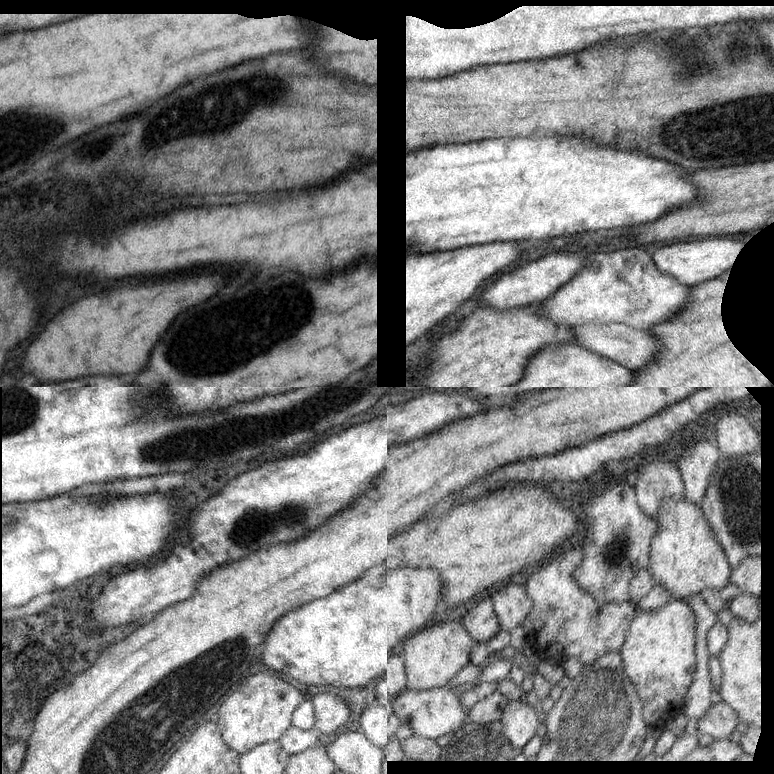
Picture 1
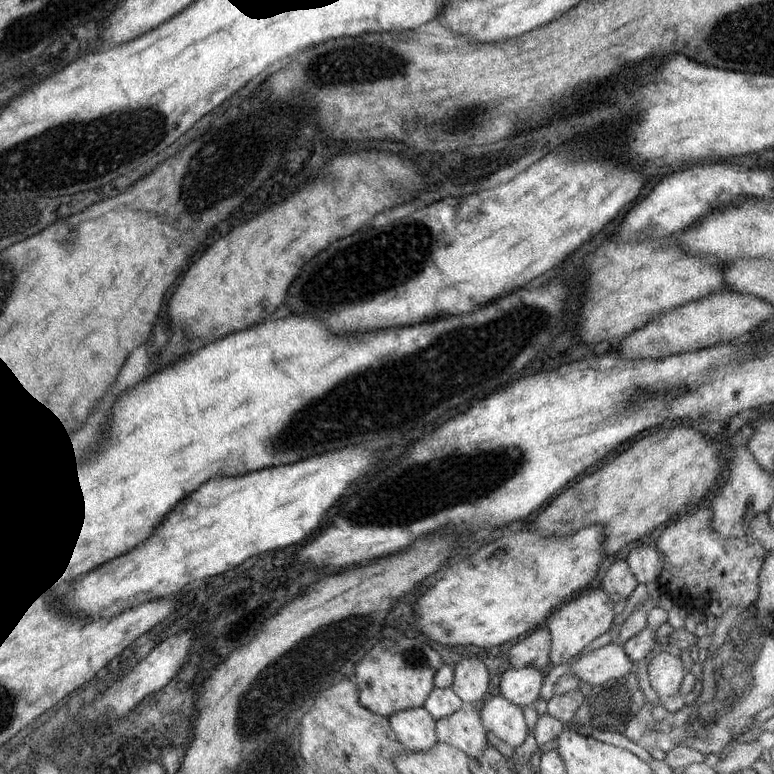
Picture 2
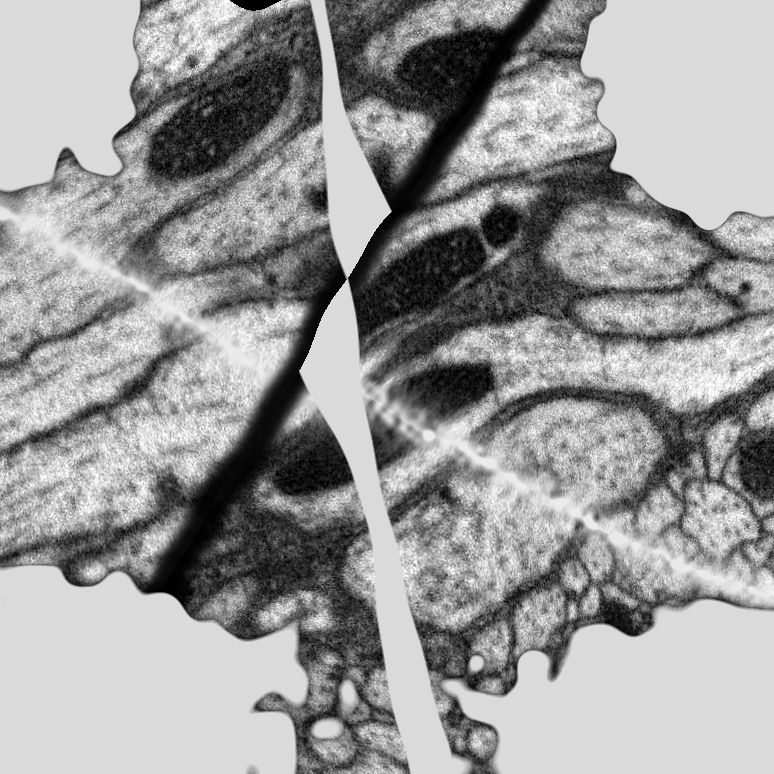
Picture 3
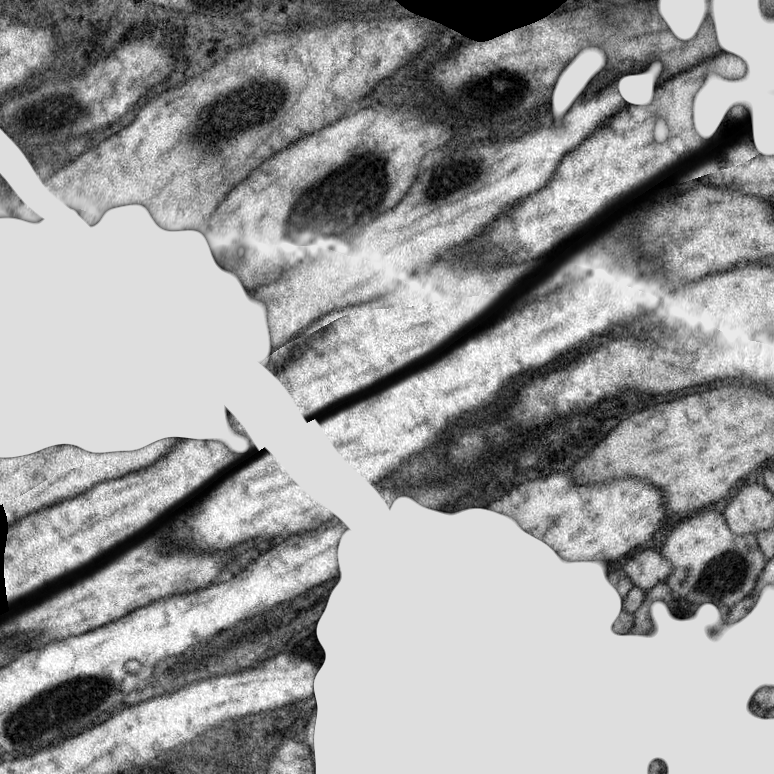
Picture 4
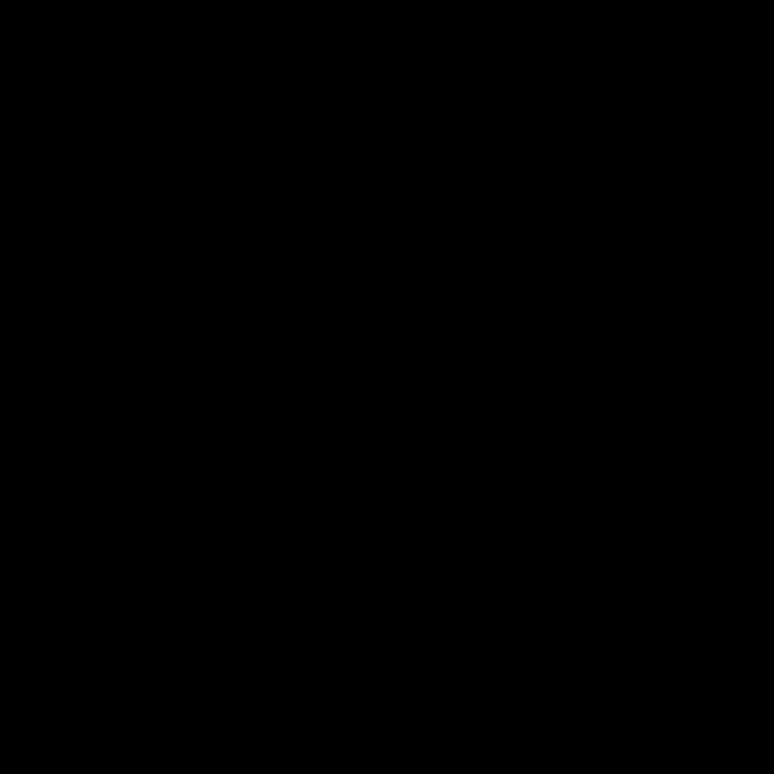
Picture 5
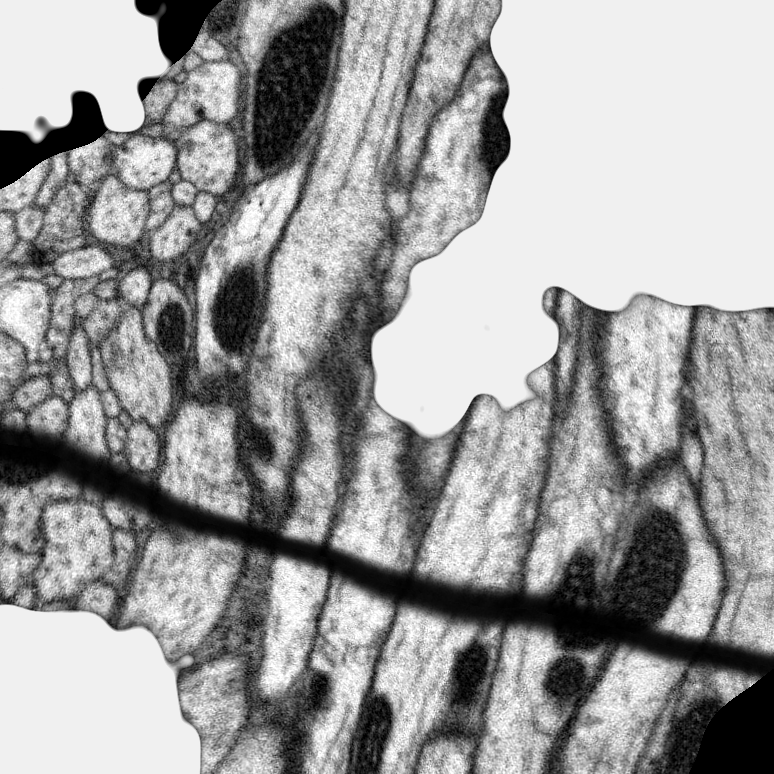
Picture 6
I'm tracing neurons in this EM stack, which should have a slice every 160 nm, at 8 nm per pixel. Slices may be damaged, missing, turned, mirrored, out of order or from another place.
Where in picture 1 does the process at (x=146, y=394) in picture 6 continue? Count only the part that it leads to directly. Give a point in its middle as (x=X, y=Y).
(x=429, y=660)

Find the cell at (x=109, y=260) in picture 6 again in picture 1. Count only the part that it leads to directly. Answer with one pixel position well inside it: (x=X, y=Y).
(x=355, y=756)

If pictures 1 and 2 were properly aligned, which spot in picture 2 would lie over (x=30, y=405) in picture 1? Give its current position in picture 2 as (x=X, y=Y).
(x=155, y=407)

